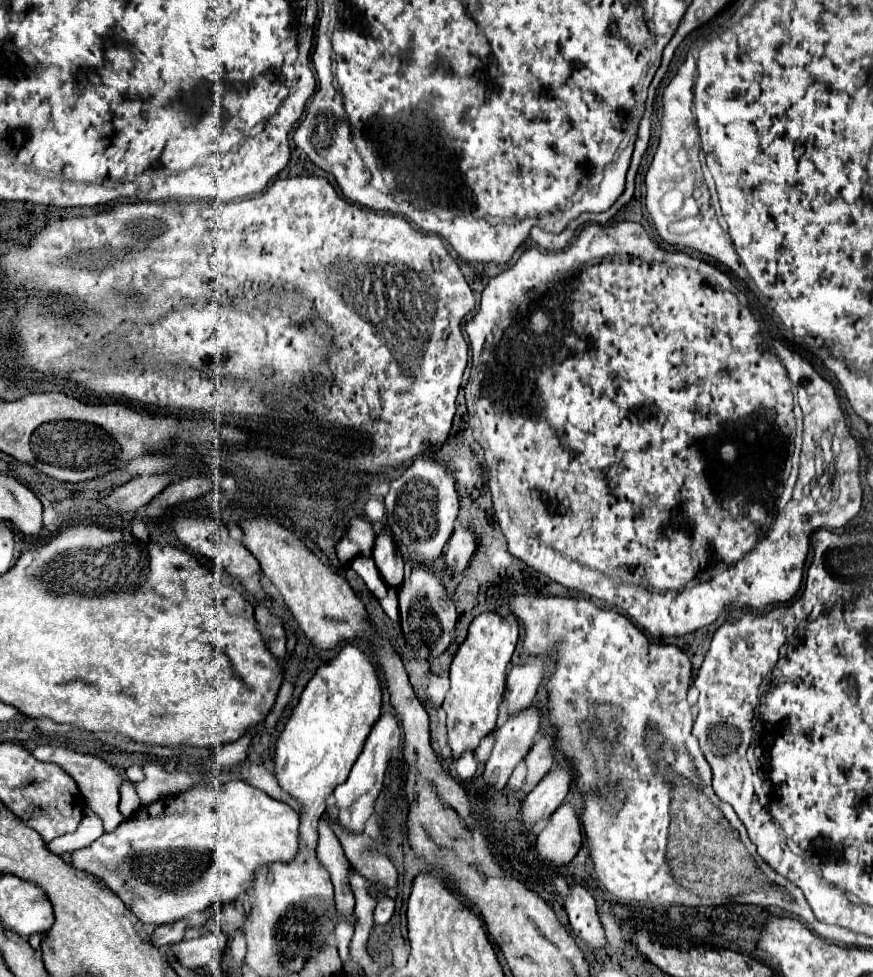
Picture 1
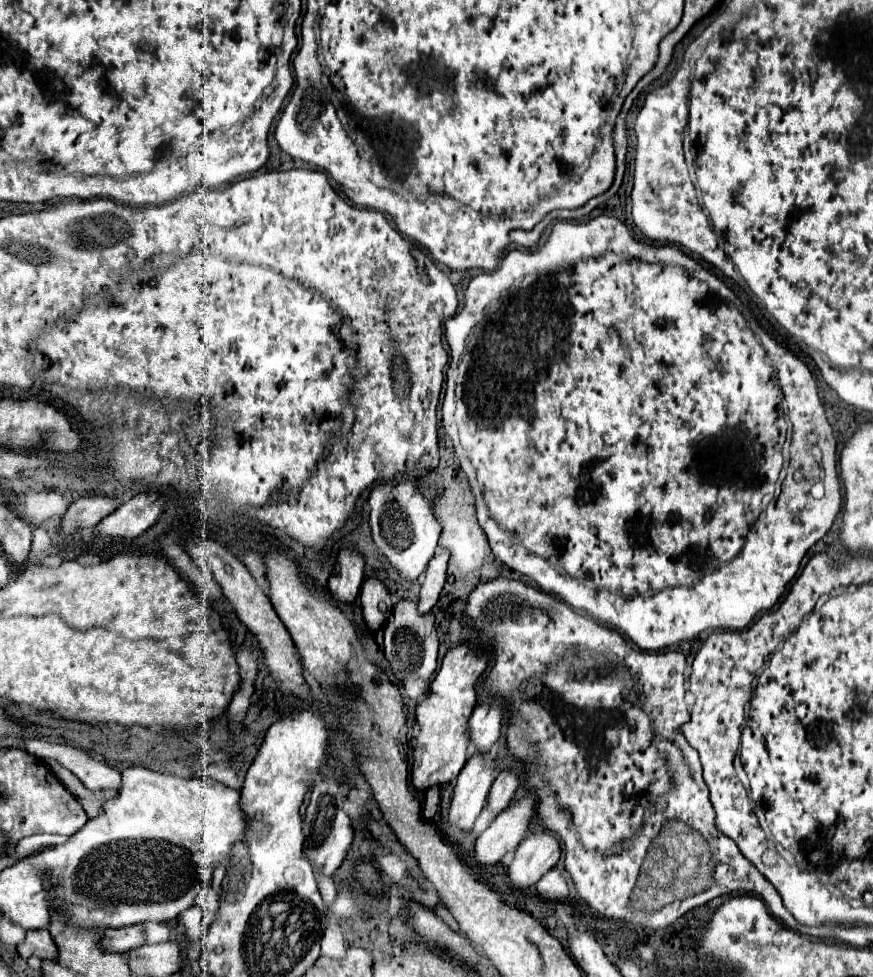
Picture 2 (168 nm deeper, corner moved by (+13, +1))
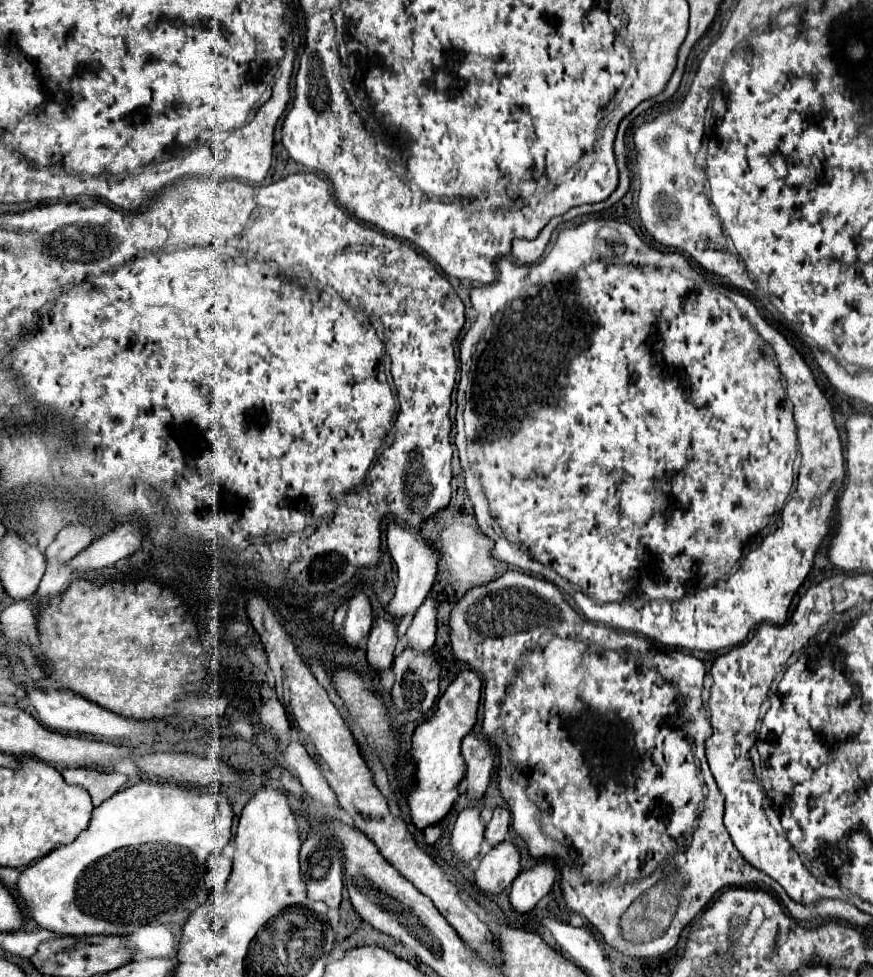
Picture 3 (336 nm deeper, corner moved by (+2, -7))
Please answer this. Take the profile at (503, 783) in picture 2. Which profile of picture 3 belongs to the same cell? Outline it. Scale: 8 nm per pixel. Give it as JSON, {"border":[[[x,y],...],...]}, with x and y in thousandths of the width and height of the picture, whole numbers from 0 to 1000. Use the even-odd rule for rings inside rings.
{"border":[[[578,825],[567,827],[565,837],[562,837],[562,841],[558,843],[558,850],[556,850],[556,860],[558,860],[562,866],[567,866],[567,864],[572,864],[574,860],[578,860],[581,852],[583,852],[583,841],[585,841],[583,829],[581,829]]]}

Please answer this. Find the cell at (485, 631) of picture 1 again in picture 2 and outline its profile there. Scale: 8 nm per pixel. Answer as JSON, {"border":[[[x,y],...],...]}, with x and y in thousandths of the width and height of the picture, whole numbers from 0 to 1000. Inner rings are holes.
{"border":[[[527,659],[511,667],[504,688],[493,700],[488,716],[477,723],[477,741],[481,745],[474,762],[472,805],[488,811],[495,805],[511,805],[525,794],[536,776],[534,741],[545,723],[545,698],[559,682],[559,669],[541,659]]]}

